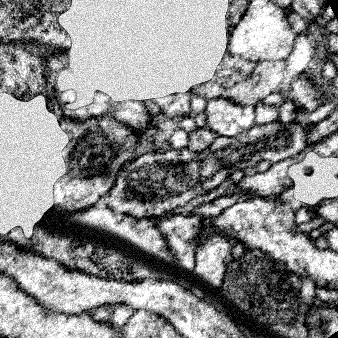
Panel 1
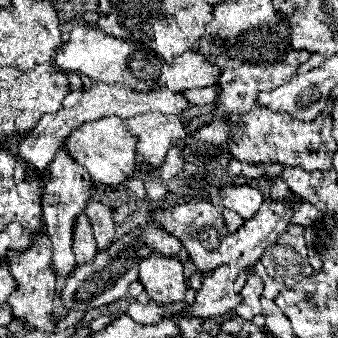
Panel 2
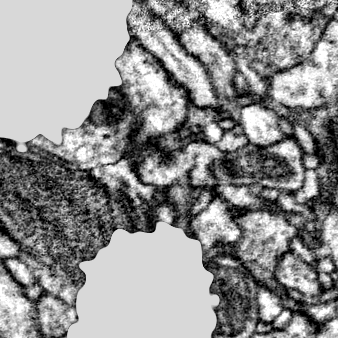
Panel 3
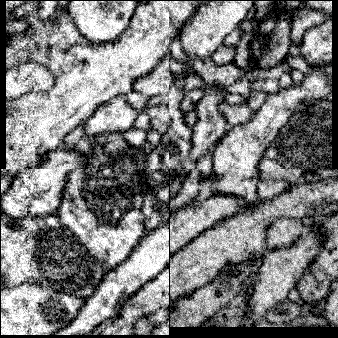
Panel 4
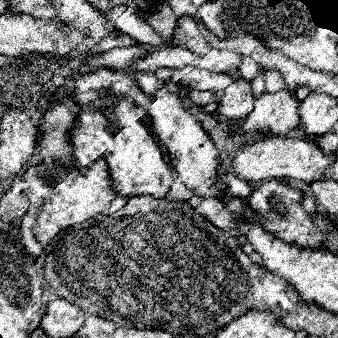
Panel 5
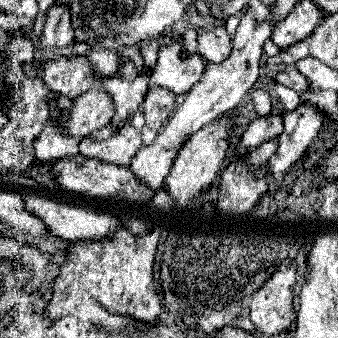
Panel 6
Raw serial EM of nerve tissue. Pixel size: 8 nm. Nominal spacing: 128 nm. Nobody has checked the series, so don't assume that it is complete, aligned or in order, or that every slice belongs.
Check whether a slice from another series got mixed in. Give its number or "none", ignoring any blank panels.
2

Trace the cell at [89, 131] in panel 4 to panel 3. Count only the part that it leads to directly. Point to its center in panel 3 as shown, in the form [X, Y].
[219, 68]

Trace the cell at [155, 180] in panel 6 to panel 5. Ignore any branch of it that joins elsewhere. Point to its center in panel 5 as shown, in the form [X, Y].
[329, 143]

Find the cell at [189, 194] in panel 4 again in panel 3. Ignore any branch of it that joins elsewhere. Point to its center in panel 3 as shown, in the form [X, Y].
[281, 166]

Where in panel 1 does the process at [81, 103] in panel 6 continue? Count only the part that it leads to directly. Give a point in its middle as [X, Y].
[223, 118]

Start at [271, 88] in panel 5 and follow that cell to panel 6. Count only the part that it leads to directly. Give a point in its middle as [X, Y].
[149, 53]

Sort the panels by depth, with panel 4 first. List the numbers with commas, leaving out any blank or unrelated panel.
4, 1, 3, 5, 6

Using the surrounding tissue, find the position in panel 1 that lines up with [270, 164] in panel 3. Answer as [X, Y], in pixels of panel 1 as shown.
[252, 139]

